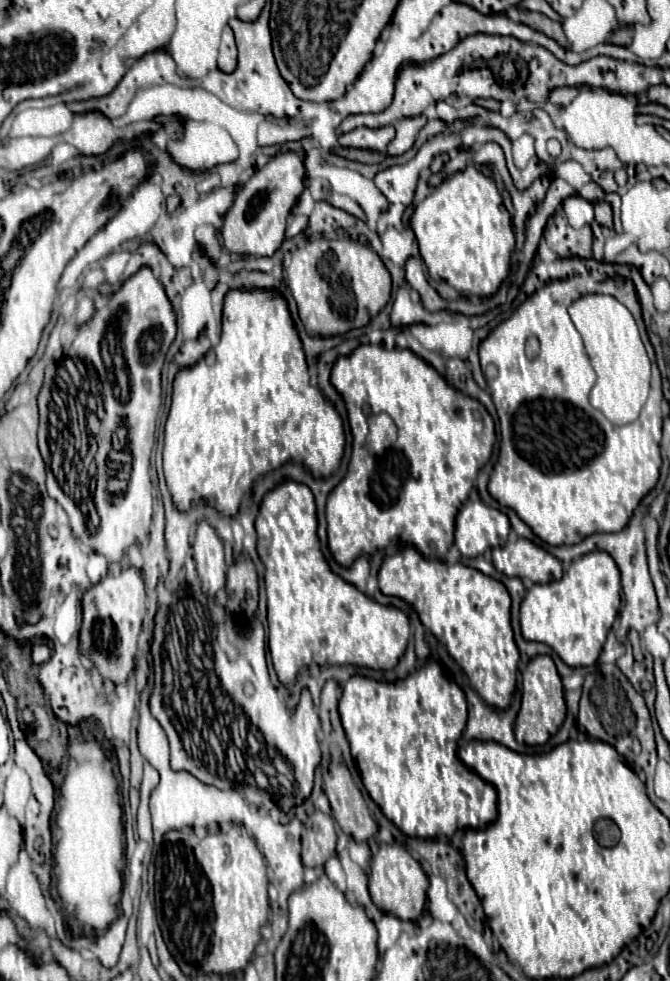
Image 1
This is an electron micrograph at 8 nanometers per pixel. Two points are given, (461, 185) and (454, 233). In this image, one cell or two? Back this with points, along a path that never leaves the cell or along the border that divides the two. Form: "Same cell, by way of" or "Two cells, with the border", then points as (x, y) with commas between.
Same cell, by way of (449, 224)

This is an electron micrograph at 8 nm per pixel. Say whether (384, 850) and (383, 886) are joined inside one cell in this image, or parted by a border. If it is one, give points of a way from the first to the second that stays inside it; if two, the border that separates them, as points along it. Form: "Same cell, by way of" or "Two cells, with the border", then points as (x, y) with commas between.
Same cell, by way of (381, 878)

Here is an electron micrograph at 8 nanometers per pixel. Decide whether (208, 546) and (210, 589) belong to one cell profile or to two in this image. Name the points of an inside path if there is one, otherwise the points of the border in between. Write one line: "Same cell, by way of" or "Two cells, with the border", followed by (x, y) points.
Same cell, by way of (212, 588)

